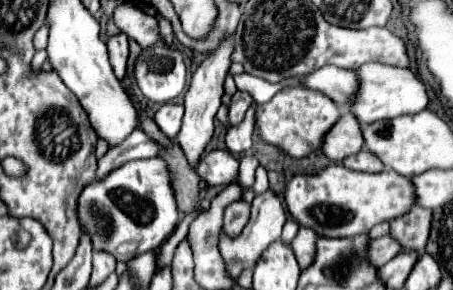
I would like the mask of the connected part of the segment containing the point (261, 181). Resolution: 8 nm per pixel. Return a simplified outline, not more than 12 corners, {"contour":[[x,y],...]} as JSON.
{"contour":[[256,169],[256,181],[252,191],[256,195],[268,189],[266,171]]}

